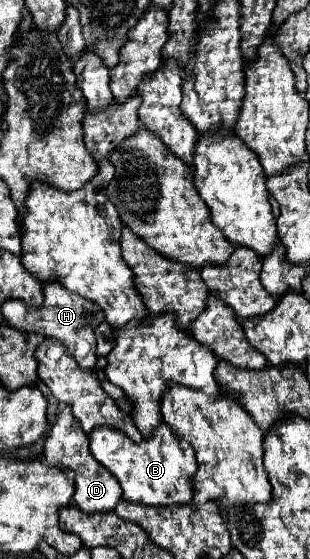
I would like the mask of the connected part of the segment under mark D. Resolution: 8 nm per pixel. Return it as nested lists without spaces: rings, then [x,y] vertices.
[[[64,406],[64,410],[58,414],[56,424],[52,426],[46,444],[44,444],[44,458],[50,466],[56,468],[70,468],[76,472],[76,492],[74,492],[74,504],[84,514],[106,514],[114,512],[116,504],[122,500],[120,484],[118,480],[100,464],[94,460],[90,448],[88,448],[88,436],[80,430],[80,422],[72,416],[70,406]]]

